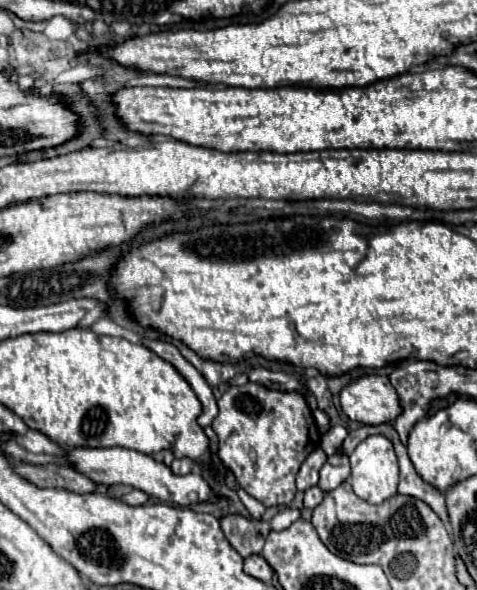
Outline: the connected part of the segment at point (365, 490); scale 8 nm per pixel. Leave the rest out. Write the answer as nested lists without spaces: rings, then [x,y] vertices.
[[[370,435],[368,439],[364,439],[350,455],[350,465],[352,465],[352,475],[350,475],[350,483],[354,493],[368,501],[368,503],[382,503],[386,499],[390,499],[392,495],[396,495],[396,487],[398,487],[398,461],[396,461],[396,453],[394,453],[394,445],[392,441],[388,441],[384,435]]]

